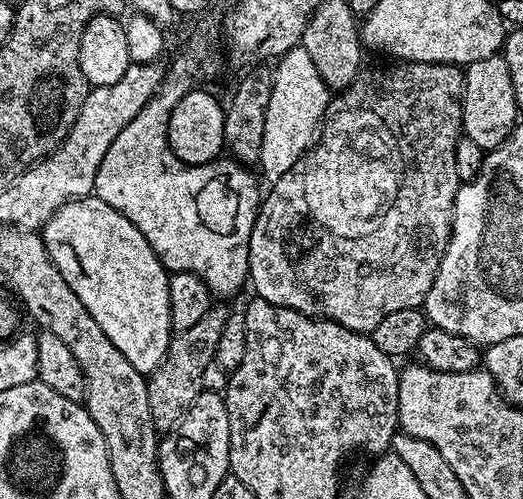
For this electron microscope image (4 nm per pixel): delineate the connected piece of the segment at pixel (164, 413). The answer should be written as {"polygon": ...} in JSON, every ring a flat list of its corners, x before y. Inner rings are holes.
{"polygon":[[213,306,209,311,187,330,172,335,167,355,161,360,156,370,147,378,149,412,156,431,170,432,183,418,183,413,191,407,193,400,203,391,202,376,205,366,213,361,217,352,221,330,227,322,226,309]]}

